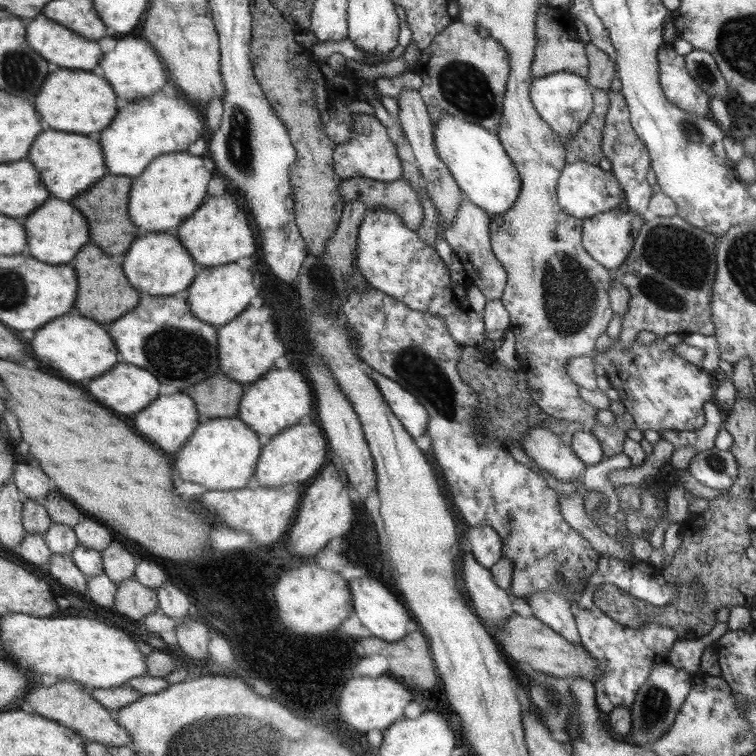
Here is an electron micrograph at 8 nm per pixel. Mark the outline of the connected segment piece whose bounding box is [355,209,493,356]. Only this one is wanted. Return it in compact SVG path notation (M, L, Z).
M374 209L365 213L357 234L355 266L372 288L405 303L410 310L442 316L459 343L478 346L486 356L493 356L493 352L484 347L482 317L470 308L467 298L464 298L466 286L452 283L450 272L435 247L426 245L418 232L406 227L400 215L388 209Z

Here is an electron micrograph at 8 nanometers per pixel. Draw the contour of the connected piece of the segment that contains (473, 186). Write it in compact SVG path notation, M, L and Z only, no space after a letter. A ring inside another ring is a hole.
M446 112L433 122L433 125L436 152L442 162L446 163L465 197L490 216L506 214L508 210L512 210L520 194L522 182L500 135L492 134L480 123L470 122Z

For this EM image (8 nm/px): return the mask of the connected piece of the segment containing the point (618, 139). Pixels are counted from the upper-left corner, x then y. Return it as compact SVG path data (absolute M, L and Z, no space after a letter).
M610 90L607 93L610 95L610 110L608 116L605 117L605 128L602 129L601 151L612 165L612 171L614 171L612 175L618 179L618 183L622 186L628 210L643 216L649 209L651 196L655 190L655 187L650 186L646 179L652 166L652 159L648 149L643 145L631 125L625 96L621 91L614 93Z

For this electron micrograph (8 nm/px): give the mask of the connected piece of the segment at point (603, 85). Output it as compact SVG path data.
M585 43L585 48L591 59L588 81L595 89L609 90L612 80L617 77L617 63L606 54L606 51L592 43Z

